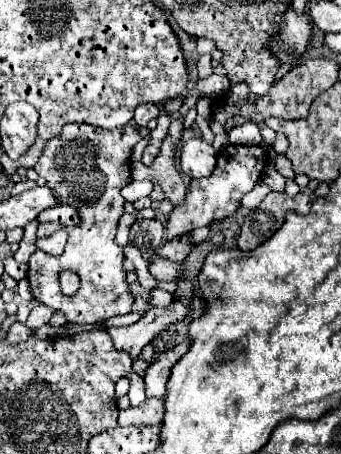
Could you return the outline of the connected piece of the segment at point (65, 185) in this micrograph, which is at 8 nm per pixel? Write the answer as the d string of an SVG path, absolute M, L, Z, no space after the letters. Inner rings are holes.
M65 124L63 134L49 140L35 170L45 178L61 204L79 206L81 224L69 228L69 252L51 256L47 252L33 253L28 261L27 280L37 302L63 312L68 322L96 323L101 318L125 316L133 312L133 294L125 280L123 250L115 242L117 220L123 214L123 196L119 190L131 182L129 158L133 146L141 140L129 124L115 130L103 130L91 124ZM59 272L77 272L81 286L73 296L65 296L59 286Z

